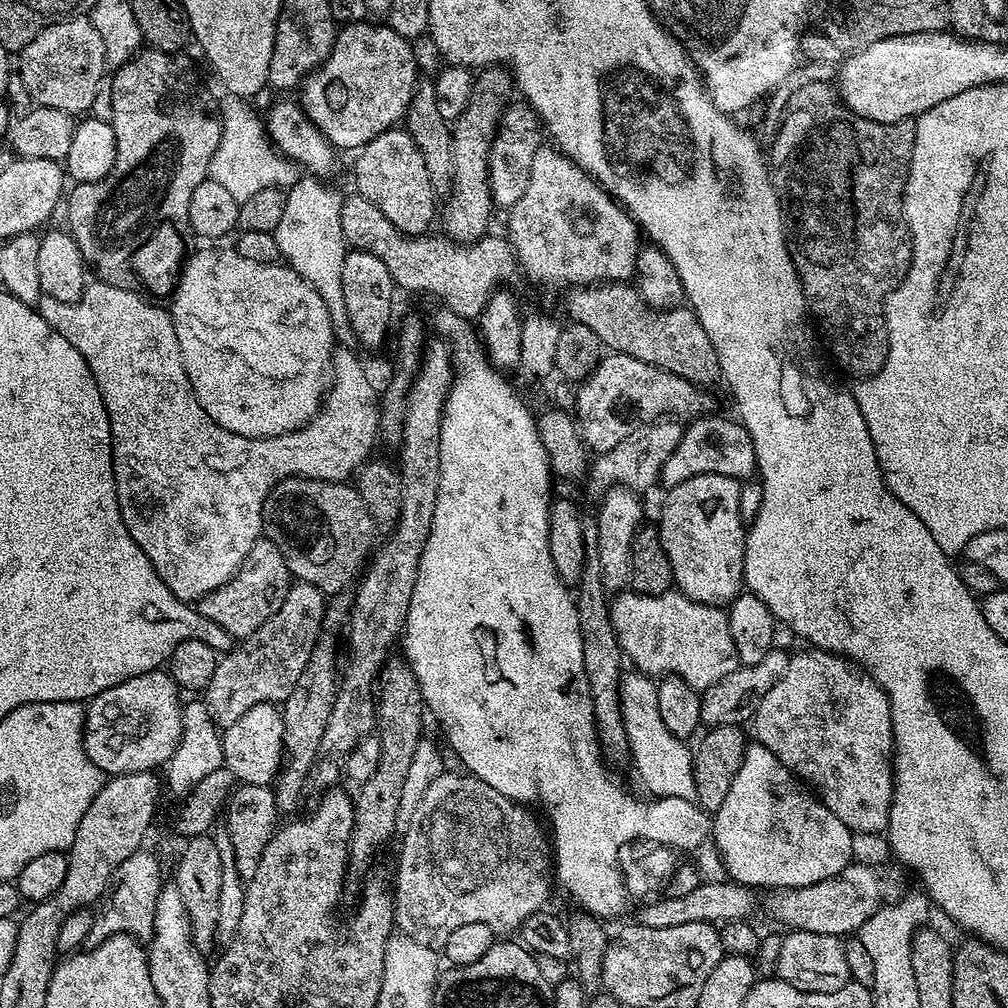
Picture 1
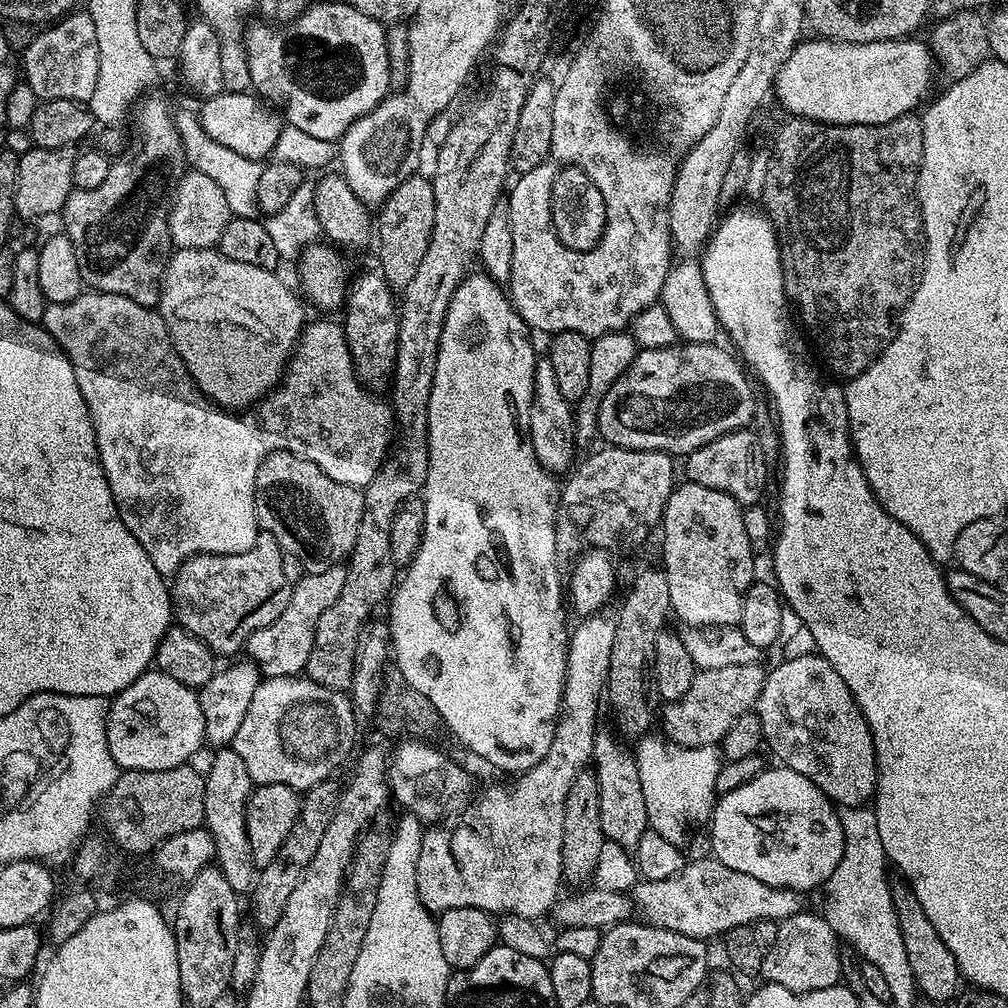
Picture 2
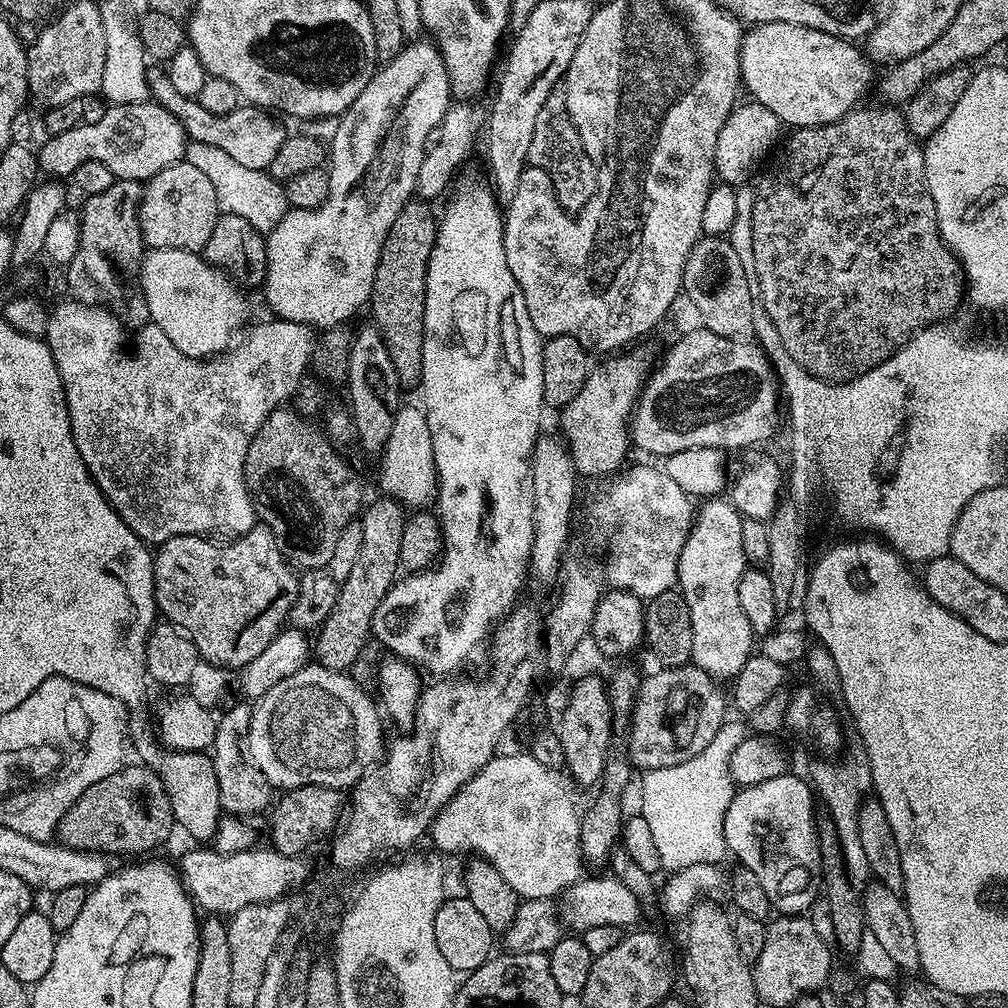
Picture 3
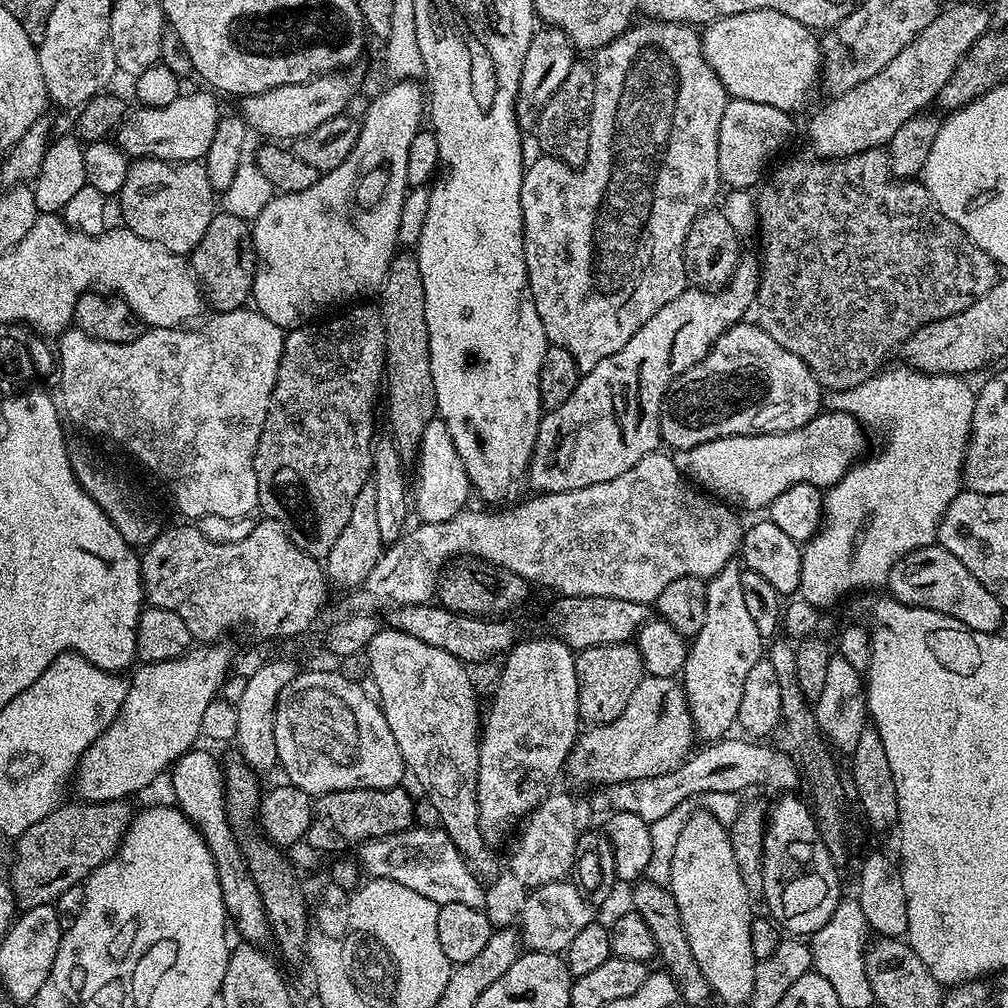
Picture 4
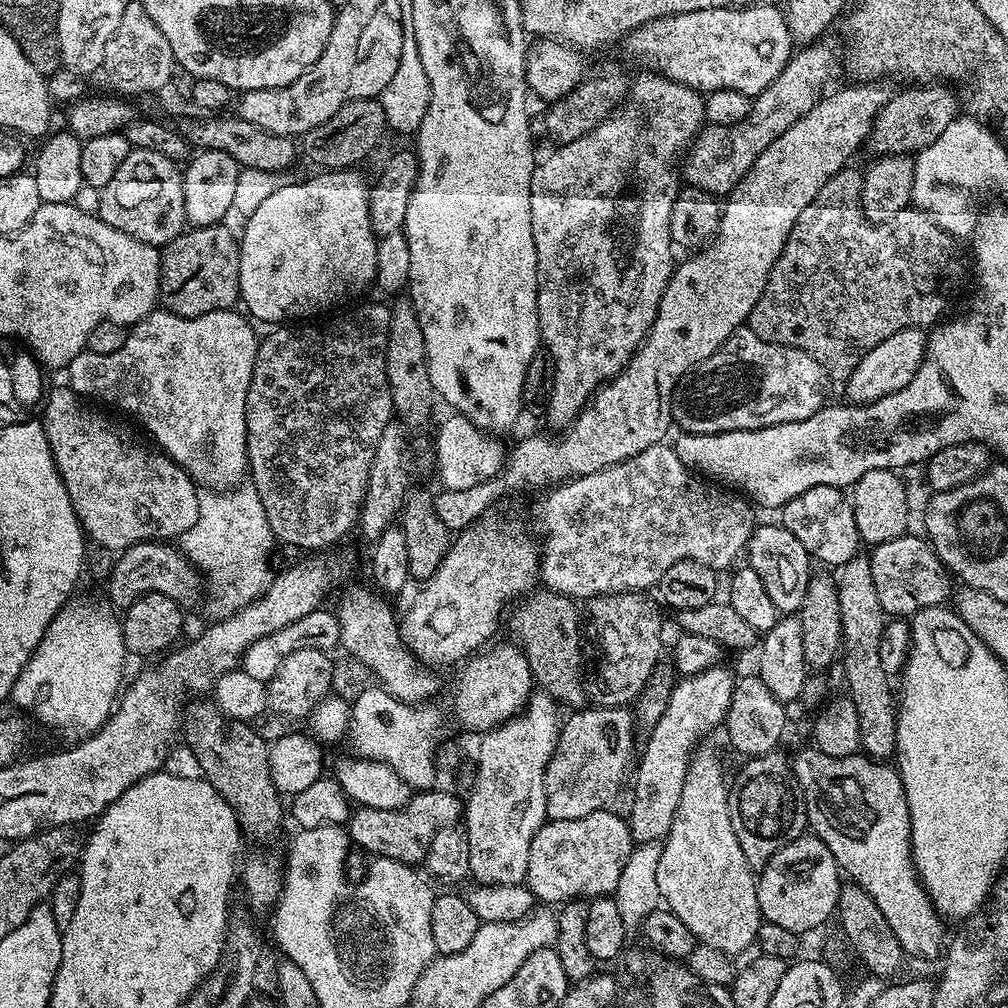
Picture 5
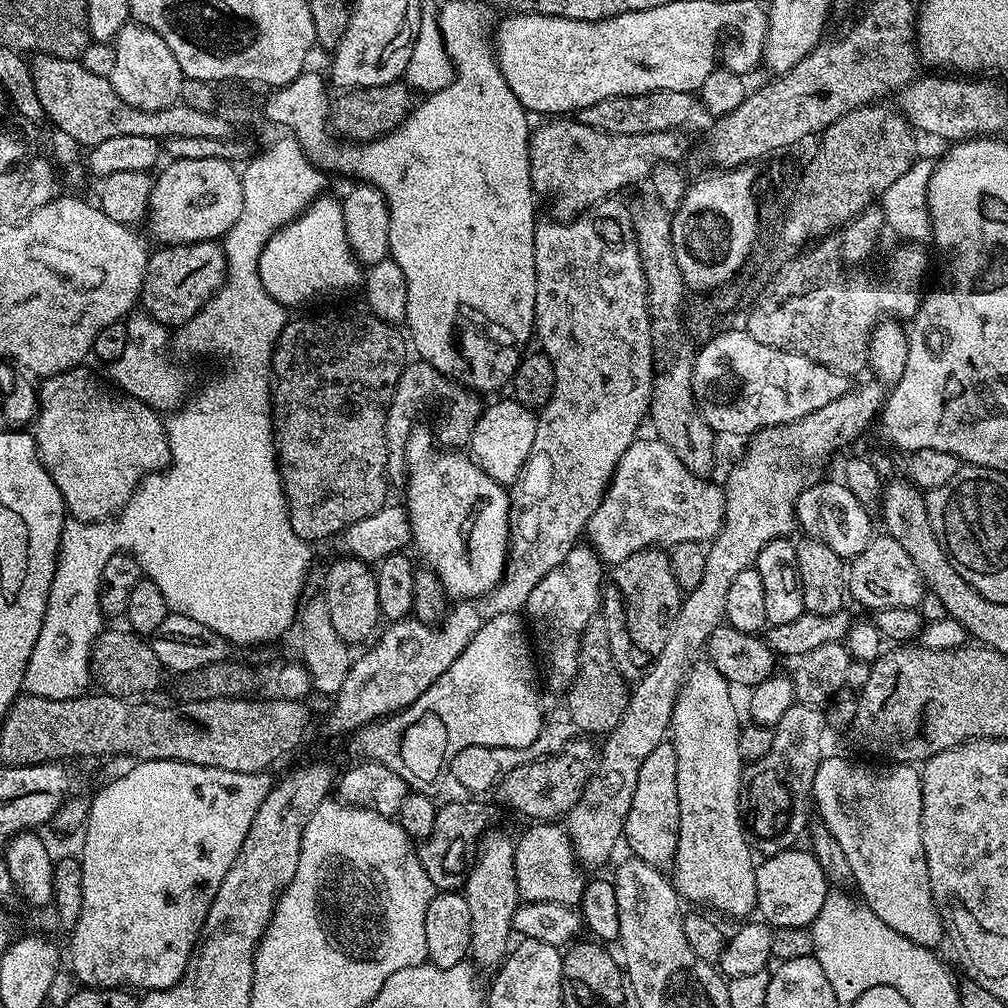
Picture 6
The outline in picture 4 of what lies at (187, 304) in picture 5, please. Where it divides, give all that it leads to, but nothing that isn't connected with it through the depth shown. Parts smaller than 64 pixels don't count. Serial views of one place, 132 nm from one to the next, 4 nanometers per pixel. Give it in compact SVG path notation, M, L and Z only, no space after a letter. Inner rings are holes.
M223 210L213 215L202 242L190 253L190 267L207 307L213 313L229 312L245 307L252 295L254 253L250 243L250 228L242 218Z

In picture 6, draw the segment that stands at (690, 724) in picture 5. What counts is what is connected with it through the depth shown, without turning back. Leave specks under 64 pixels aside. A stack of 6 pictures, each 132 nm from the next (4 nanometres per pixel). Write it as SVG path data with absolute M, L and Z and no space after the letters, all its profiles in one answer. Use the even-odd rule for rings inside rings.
M671 743L660 744L642 762L642 770L638 770L638 786L634 786L634 798L630 798L630 814L626 814L624 823L623 839L628 840L632 847L631 855L635 859L646 862L650 866L661 870L668 870L673 867L676 851L678 850L678 826L680 825L680 815L678 814L678 762L676 761L676 751Z

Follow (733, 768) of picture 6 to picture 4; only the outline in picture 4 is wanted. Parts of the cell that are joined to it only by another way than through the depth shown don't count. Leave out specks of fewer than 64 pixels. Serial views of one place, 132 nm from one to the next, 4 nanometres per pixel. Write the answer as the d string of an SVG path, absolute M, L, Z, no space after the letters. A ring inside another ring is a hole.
M706 810L699 811L685 819L682 834L678 834L666 888L677 903L690 951L711 991L728 1004L747 1005L758 963L750 950L754 900L742 882L742 874L738 874L728 828Z

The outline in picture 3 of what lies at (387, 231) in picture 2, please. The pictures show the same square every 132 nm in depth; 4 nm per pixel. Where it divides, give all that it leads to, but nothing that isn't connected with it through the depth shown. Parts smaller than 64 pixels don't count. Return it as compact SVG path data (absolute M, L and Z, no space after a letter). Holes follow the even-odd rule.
M419 198L402 206L398 218L394 218L394 226L390 226L390 234L386 234L372 287L371 319L386 342L386 350L390 350L390 362L394 362L394 370L398 370L398 378L405 389L415 389L422 378L426 274L438 227L438 216L432 213L432 208L431 203Z

